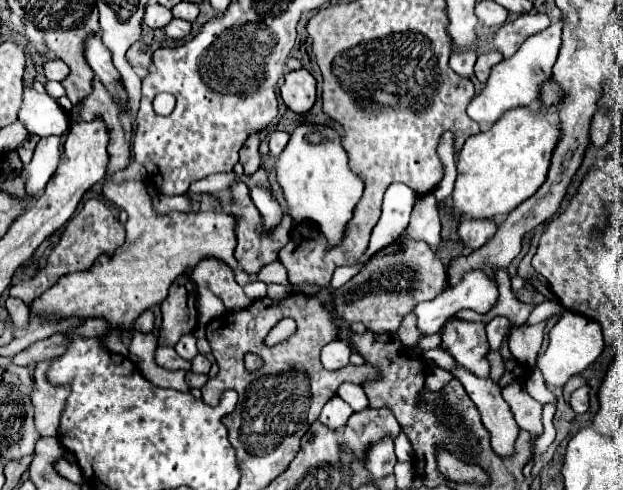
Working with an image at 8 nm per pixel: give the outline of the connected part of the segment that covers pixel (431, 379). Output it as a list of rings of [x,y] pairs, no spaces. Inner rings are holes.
[[[435,368],[431,373],[426,374],[424,388],[438,391],[448,384],[453,378],[452,374],[442,368]]]

